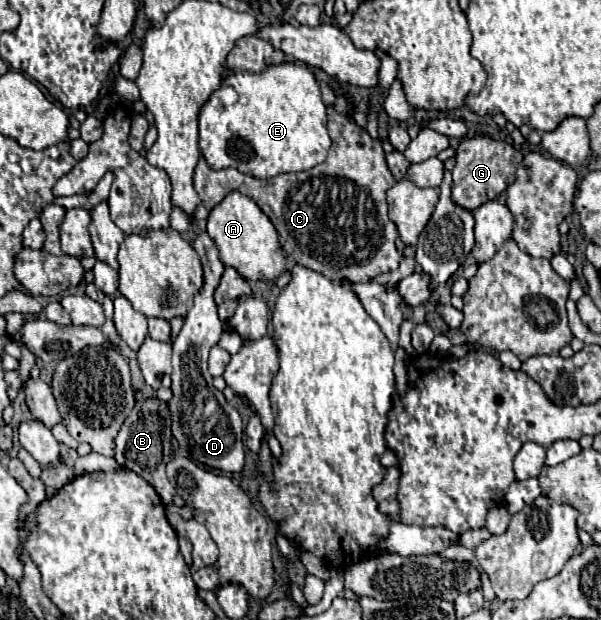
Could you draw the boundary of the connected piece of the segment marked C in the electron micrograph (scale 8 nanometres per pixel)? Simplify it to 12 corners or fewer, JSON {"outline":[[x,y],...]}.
{"outline":[[328,108],[322,164],[270,180],[212,170],[276,226],[284,256],[332,280],[396,270],[382,144]]}

